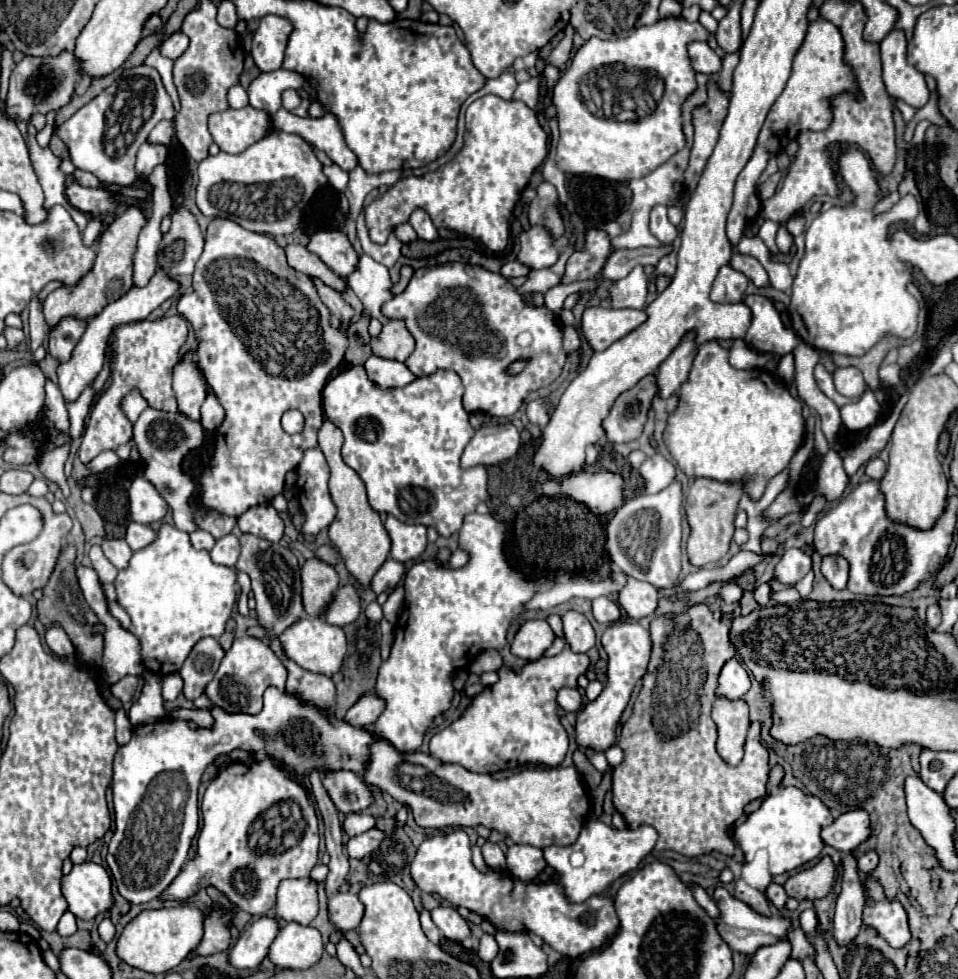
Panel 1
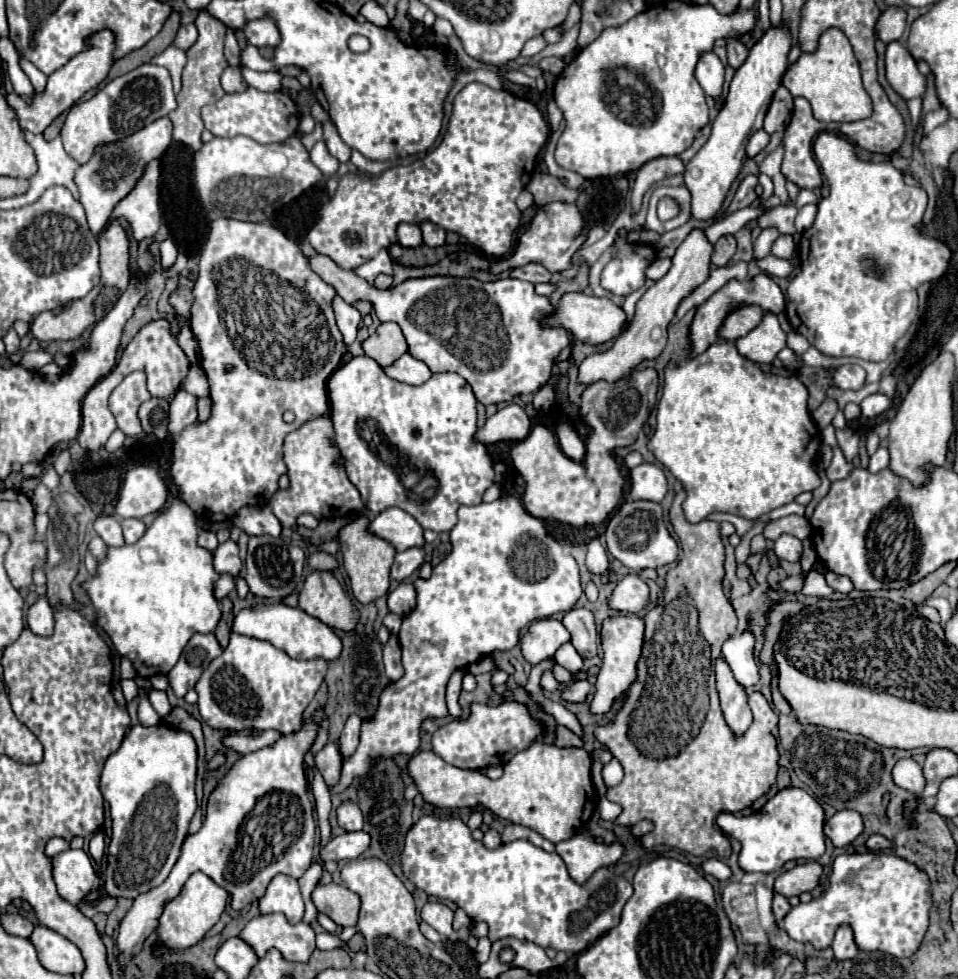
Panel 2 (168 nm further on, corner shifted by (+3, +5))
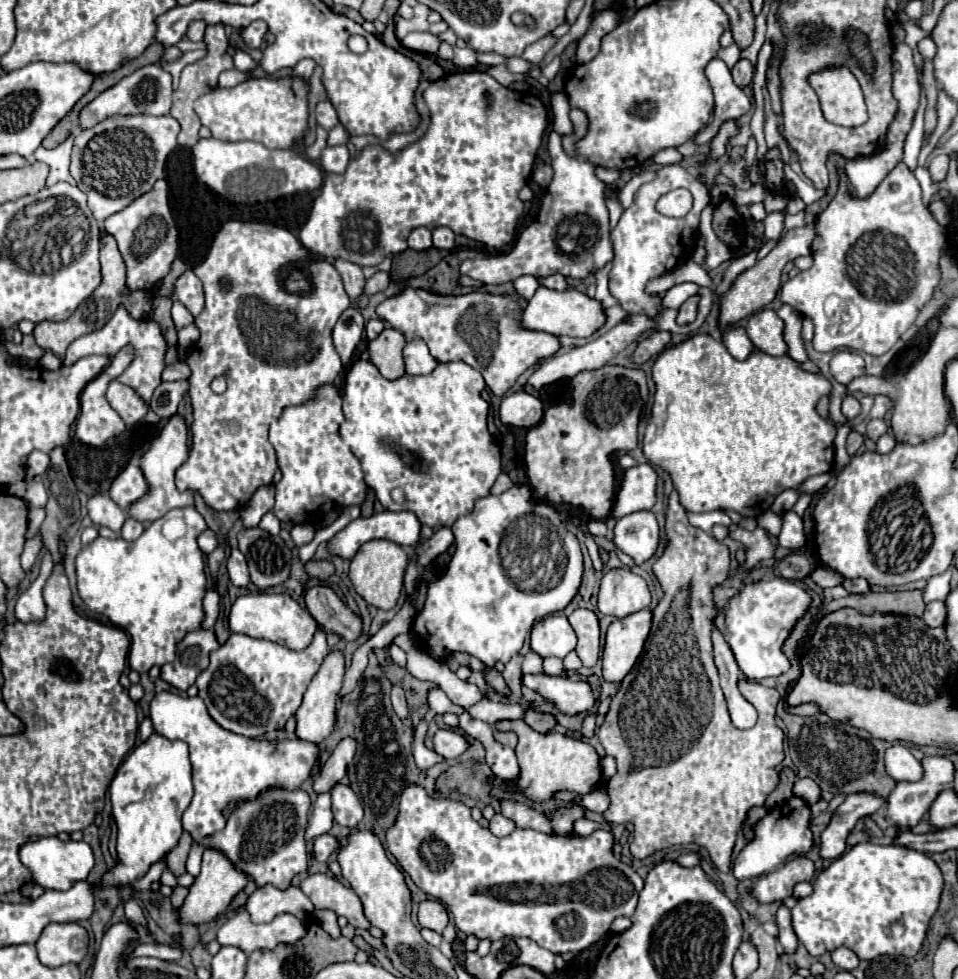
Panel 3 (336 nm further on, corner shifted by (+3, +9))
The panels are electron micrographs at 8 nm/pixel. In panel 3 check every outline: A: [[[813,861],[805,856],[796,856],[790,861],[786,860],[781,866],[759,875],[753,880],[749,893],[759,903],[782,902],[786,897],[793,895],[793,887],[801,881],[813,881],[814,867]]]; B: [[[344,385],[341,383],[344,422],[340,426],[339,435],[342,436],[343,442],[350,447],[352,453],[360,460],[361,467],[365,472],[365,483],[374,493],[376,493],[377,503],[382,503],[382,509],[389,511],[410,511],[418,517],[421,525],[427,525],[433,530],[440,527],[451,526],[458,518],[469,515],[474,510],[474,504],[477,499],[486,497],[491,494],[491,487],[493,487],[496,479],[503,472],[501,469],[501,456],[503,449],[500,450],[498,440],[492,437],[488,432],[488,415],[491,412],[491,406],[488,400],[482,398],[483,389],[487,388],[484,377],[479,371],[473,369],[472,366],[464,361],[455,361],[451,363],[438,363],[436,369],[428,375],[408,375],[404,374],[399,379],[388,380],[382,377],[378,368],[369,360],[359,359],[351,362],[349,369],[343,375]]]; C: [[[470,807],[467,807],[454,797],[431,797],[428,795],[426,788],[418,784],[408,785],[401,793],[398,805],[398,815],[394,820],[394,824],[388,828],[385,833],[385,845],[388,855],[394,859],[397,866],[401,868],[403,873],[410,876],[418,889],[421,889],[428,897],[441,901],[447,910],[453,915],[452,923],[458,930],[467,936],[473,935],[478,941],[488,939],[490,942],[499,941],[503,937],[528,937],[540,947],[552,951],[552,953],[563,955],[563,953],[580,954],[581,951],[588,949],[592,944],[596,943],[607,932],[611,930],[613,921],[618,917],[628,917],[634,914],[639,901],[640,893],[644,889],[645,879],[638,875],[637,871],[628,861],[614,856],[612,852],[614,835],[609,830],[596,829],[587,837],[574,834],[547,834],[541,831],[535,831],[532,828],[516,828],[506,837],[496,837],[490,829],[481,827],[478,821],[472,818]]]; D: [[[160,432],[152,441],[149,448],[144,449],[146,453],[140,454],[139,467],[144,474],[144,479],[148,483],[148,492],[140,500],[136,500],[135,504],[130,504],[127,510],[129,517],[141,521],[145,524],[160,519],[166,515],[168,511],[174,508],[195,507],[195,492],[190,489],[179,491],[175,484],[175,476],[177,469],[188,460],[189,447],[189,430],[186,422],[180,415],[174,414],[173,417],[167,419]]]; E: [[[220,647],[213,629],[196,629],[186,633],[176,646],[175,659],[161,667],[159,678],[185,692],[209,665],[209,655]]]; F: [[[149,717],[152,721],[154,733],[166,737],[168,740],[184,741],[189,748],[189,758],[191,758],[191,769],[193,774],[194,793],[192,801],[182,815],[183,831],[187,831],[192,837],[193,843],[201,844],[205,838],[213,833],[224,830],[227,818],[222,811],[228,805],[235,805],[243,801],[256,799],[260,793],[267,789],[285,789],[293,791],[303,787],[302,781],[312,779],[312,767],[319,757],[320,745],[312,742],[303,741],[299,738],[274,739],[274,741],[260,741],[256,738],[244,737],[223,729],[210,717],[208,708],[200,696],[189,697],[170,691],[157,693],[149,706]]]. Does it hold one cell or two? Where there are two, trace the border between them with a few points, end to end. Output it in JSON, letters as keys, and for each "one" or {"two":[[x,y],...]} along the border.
{"A":"one","B":"one","C":"one","D":"one","E":"one","F":"one"}

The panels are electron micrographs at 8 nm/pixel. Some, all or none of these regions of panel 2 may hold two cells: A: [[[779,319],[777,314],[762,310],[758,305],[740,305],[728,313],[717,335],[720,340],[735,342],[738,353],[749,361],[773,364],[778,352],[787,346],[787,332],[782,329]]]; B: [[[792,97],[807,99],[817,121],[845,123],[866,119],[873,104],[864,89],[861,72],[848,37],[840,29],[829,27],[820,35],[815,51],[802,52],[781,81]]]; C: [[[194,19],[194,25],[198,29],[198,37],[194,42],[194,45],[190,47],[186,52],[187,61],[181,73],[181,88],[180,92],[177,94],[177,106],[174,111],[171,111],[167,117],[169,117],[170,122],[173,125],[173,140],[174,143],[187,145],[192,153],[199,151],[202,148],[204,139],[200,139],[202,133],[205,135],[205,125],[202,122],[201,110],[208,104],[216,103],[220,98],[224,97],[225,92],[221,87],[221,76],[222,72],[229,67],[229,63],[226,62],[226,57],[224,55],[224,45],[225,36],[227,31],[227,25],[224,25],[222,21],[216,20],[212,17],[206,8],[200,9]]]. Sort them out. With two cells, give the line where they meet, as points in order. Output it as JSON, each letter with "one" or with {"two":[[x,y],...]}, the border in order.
{"A":{"two":[[765,311],[759,322],[735,342]]},"B":"one","C":"one"}

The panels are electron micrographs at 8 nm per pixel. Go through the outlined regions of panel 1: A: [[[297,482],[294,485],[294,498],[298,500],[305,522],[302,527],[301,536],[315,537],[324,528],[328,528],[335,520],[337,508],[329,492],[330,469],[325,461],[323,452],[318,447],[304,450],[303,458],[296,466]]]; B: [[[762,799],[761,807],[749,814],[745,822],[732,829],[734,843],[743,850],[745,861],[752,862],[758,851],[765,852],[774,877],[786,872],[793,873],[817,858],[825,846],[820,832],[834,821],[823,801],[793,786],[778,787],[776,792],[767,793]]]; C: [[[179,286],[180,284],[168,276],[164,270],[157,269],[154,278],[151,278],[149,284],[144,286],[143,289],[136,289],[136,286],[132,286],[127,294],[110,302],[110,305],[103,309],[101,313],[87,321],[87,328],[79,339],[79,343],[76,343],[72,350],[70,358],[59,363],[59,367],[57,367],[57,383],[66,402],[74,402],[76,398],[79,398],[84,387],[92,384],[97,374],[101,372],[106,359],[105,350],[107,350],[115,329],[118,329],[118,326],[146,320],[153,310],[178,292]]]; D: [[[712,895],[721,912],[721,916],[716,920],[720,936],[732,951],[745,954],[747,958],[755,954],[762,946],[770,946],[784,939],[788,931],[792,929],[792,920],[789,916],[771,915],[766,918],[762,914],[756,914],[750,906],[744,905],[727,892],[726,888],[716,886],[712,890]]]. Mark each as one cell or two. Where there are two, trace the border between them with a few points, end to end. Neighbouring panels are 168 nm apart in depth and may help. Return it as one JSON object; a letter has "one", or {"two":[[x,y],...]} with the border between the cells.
{"A":"one","B":"one","C":"one","D":"one"}

